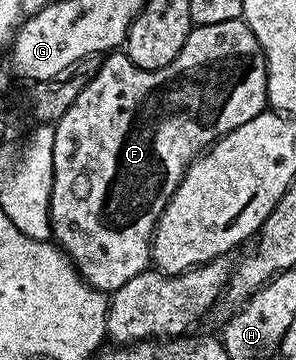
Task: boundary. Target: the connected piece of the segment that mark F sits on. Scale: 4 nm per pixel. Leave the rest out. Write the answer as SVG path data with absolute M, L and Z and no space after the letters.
M245 19L220 21L220 25L191 26L188 41L184 41L184 49L176 53L176 61L164 65L164 69L149 71L140 69L124 53L110 53L101 60L98 72L82 87L82 92L70 103L70 108L59 117L58 123L53 124L54 144L52 145L52 165L54 166L54 180L52 181L52 197L50 198L50 229L53 242L57 243L66 256L69 257L79 275L98 291L113 293L124 285L124 281L132 281L140 272L147 270L152 263L152 240L154 230L184 173L193 165L195 159L211 147L217 139L224 138L232 129L240 129L252 117L267 110L266 86L266 58L260 49L260 41L252 33Z

